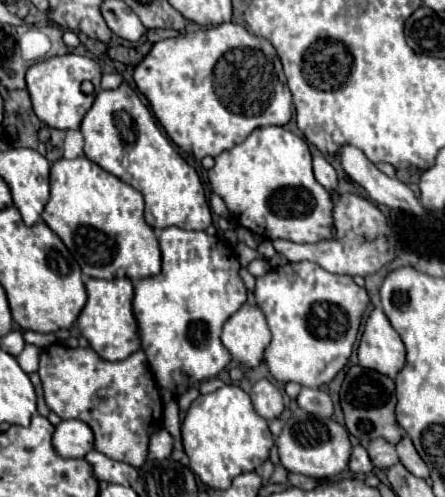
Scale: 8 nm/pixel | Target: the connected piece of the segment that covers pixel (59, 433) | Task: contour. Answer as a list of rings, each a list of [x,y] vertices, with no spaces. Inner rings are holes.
[[[65,419],[53,431],[53,449],[61,457],[85,457],[93,449],[93,431],[87,423]]]

